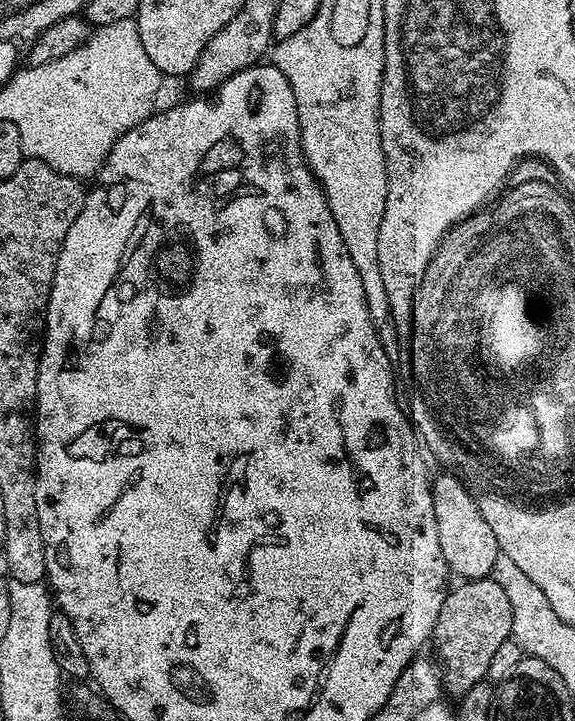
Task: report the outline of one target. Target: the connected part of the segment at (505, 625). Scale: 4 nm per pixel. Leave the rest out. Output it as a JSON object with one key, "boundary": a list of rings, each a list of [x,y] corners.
{"boundary":[[[470,580],[461,585],[461,588],[453,587],[445,596],[440,623],[434,626],[430,637],[430,648],[440,652],[444,648],[444,628],[448,628],[452,656],[438,660],[438,671],[445,693],[452,698],[464,696],[470,686],[487,677],[490,658],[494,658],[498,646],[502,646],[502,642],[506,642],[512,635],[510,598],[506,598],[506,590],[502,590],[496,580]]]}

